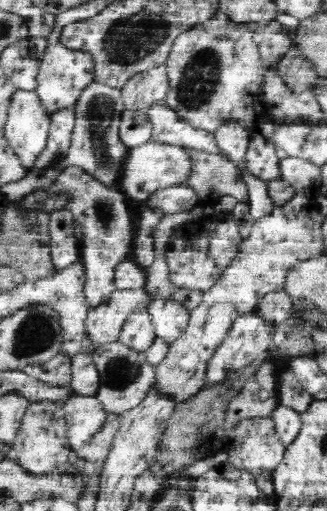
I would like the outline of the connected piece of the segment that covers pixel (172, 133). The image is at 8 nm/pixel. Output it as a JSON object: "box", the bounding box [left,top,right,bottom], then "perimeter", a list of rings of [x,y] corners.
{"box":[145,102,221,154],"perimeter":[[[155,102],[149,105],[145,113],[148,116],[148,121],[152,124],[153,140],[181,148],[194,147],[221,154],[213,134],[208,134],[203,130],[195,130],[195,127],[179,118],[165,102]]]}

